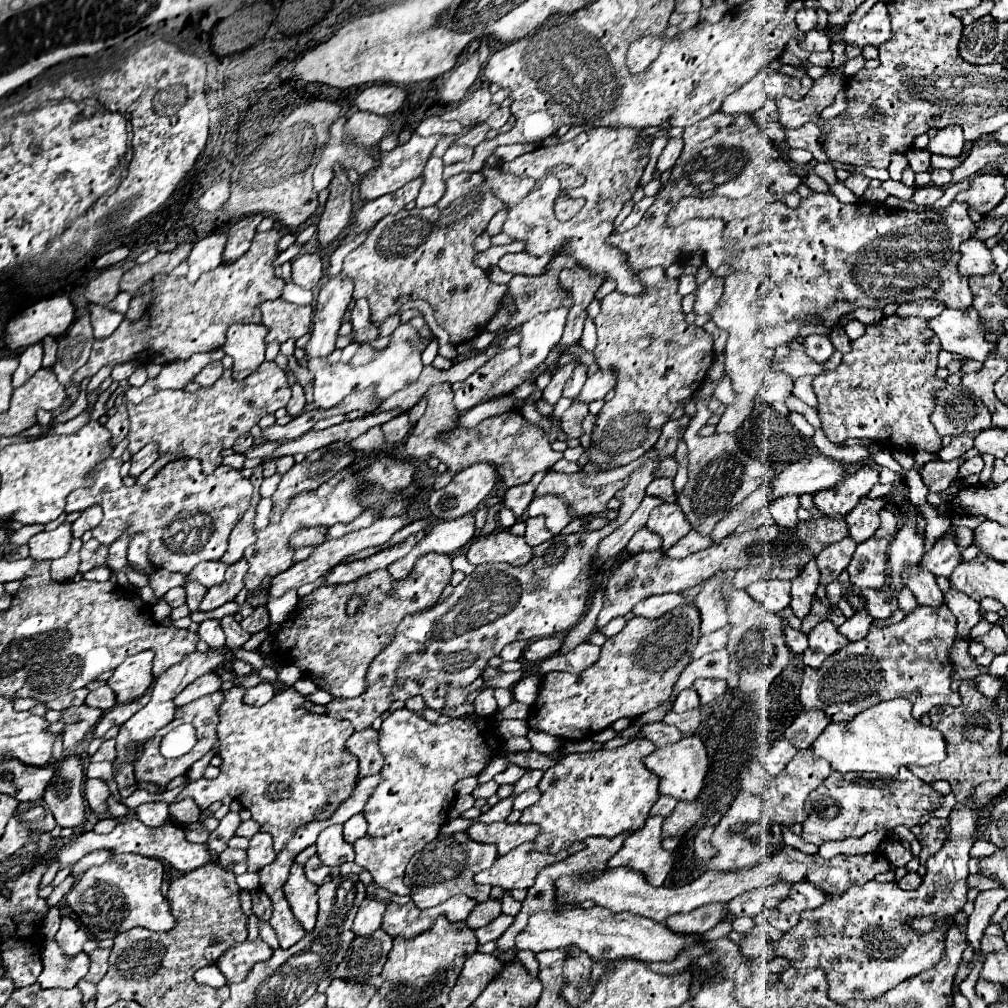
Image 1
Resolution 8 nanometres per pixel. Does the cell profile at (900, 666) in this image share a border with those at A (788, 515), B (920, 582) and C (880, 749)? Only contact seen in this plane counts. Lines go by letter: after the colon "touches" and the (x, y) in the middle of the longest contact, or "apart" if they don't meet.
A: apart
B: touches (931, 605)
C: touches (877, 704)

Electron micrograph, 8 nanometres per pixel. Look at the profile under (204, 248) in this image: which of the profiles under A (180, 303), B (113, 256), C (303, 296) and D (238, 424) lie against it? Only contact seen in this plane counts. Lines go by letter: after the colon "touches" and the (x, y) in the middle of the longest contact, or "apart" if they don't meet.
A: touches (206, 272)
B: apart
C: apart
D: apart

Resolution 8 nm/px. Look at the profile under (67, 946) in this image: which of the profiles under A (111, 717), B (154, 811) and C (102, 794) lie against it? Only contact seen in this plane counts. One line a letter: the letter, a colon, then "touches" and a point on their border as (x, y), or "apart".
A: apart
B: apart
C: apart

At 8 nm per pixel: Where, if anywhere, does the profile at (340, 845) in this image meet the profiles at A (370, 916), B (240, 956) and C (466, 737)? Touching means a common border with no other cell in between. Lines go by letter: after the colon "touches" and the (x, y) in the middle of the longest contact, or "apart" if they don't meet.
A: apart
B: apart
C: touches (354, 851)

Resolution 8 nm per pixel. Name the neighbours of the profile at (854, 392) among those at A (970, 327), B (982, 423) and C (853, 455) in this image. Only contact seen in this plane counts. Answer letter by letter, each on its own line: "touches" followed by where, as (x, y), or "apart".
A: touches (933, 334)
B: touches (934, 410)
C: touches (828, 438)

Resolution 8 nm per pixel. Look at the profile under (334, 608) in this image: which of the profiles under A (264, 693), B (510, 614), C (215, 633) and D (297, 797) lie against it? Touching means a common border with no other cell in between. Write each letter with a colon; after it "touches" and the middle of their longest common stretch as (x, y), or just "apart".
A: apart
B: touches (382, 650)
C: apart
D: touches (293, 664)

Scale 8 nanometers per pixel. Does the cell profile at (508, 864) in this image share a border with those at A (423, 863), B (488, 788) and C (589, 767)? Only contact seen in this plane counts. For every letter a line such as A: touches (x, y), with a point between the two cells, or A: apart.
A: touches (484, 870)
B: apart
C: touches (556, 852)

